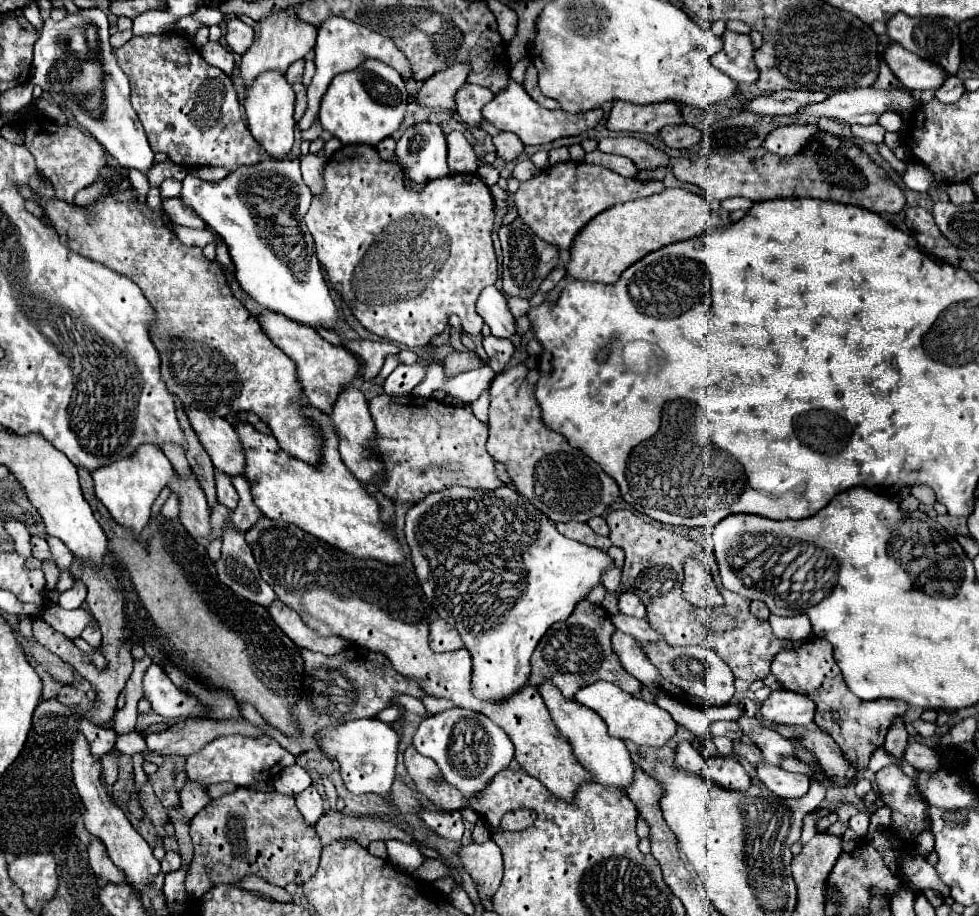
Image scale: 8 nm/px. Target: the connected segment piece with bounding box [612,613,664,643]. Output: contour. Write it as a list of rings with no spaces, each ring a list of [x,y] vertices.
[[[620,613],[620,615],[612,617],[612,623],[620,631],[632,635],[636,641],[642,641],[642,643],[660,643],[660,641],[664,641],[662,635],[658,635],[656,631],[652,631],[652,627],[648,625],[646,619],[630,619],[630,617],[626,617],[626,615]]]

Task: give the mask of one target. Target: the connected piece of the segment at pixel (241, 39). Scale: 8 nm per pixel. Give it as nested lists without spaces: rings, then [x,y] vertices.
[[[234,17],[232,21],[228,21],[228,27],[226,27],[226,43],[234,53],[242,55],[254,43],[254,29],[242,23],[238,17]]]

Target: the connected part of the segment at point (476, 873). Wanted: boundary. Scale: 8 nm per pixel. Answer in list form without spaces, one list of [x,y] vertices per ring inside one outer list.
[[[494,841],[470,843],[460,849],[460,857],[480,897],[492,897],[502,881],[502,853],[498,845]]]

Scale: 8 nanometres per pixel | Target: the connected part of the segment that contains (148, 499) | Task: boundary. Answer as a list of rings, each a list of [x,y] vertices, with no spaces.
[[[146,443],[144,447],[140,447],[140,451],[136,451],[136,455],[122,459],[112,467],[102,467],[100,471],[94,471],[92,479],[94,479],[94,493],[108,509],[110,517],[118,525],[130,529],[134,535],[140,535],[142,529],[148,525],[152,503],[174,475],[176,473],[166,455],[158,447]]]

